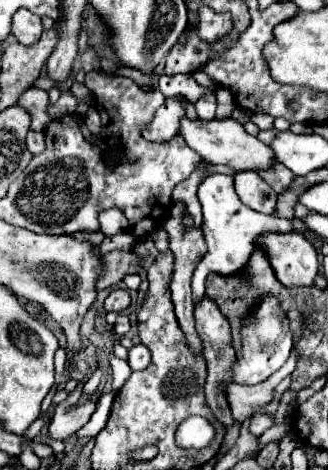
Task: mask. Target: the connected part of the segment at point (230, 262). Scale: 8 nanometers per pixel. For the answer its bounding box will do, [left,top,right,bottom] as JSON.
[193,174,293,300]

